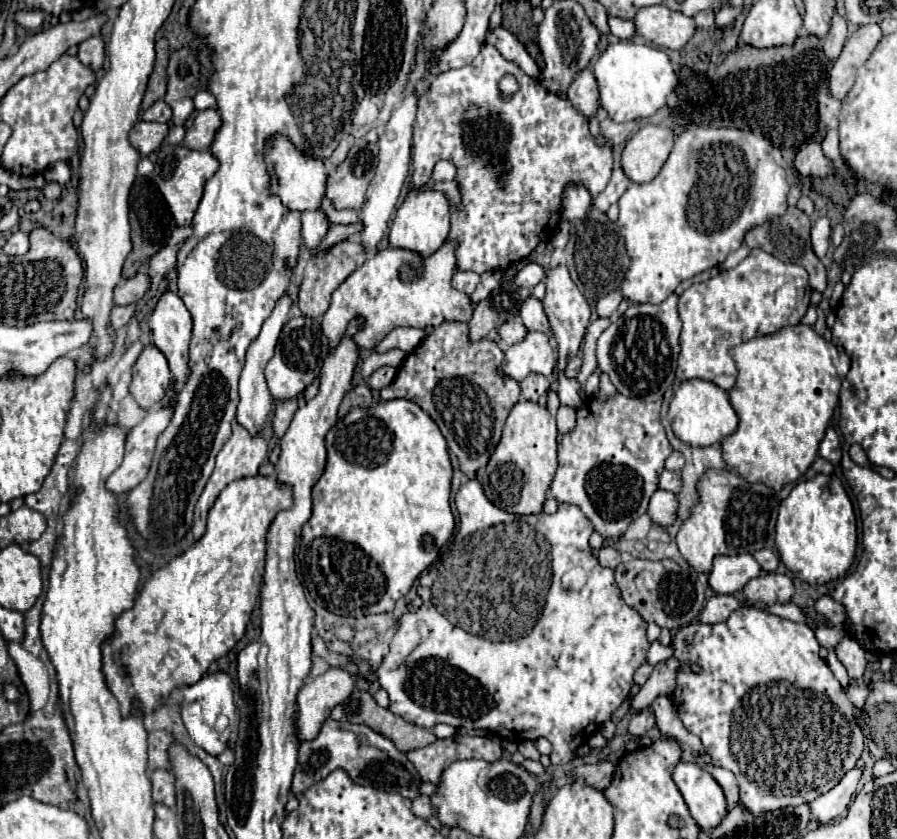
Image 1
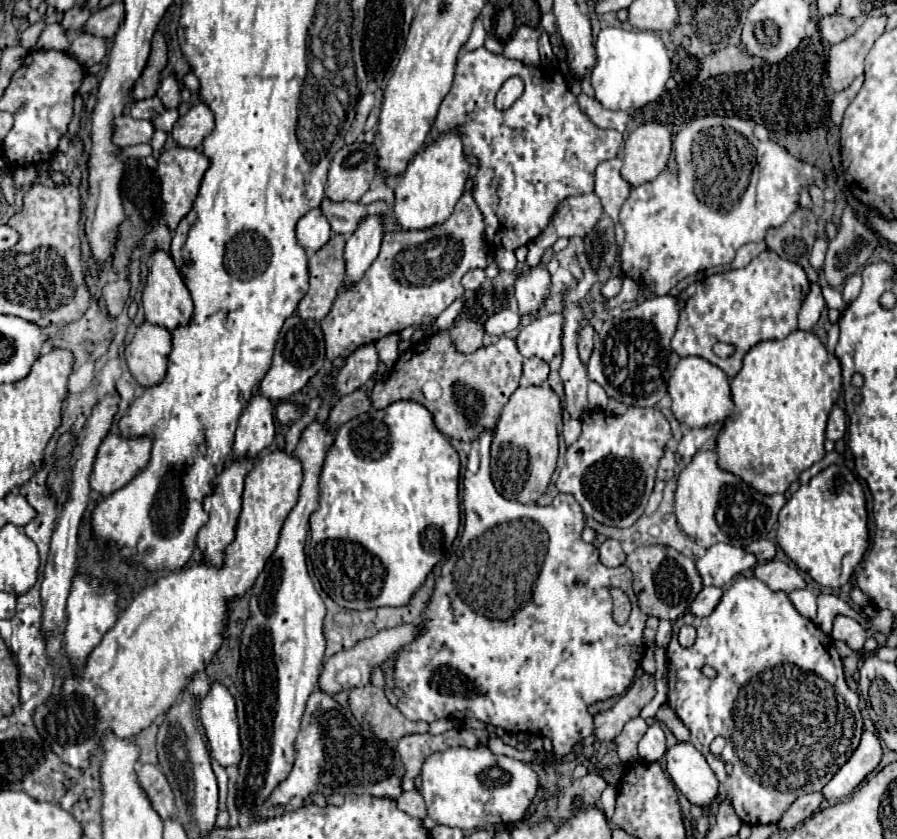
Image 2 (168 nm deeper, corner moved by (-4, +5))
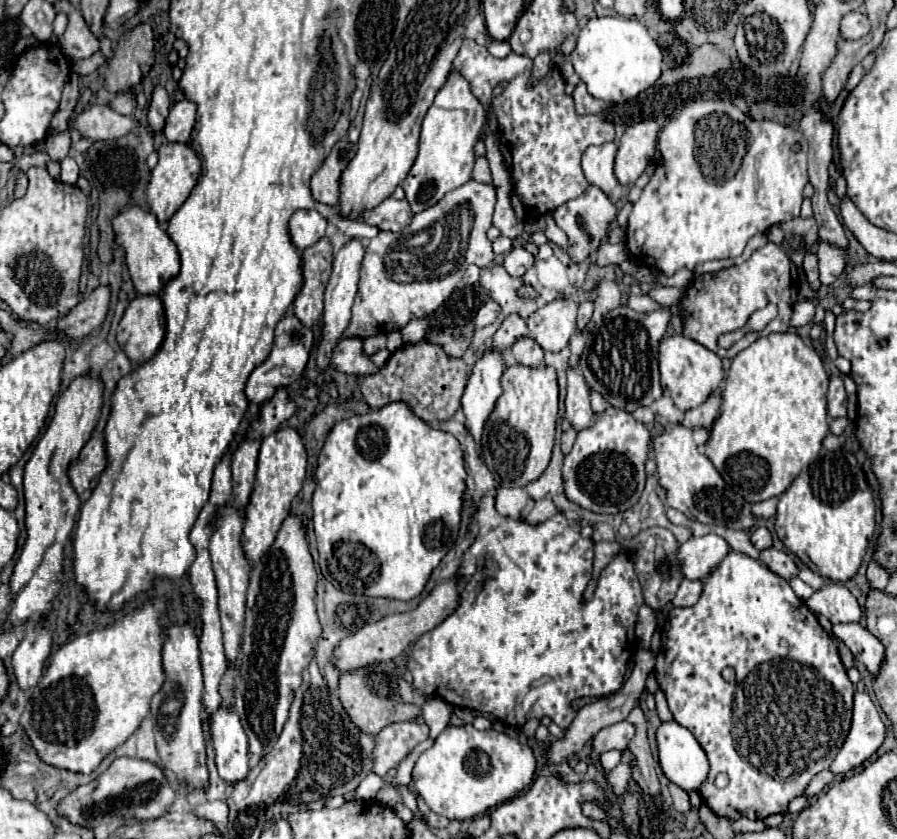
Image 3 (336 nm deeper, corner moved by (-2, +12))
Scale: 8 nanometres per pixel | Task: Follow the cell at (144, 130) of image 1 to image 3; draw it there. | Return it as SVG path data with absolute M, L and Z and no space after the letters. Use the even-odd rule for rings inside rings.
M86 106L78 116L68 120L70 130L78 130L90 140L116 140L126 136L136 126L136 120L114 112L110 106Z

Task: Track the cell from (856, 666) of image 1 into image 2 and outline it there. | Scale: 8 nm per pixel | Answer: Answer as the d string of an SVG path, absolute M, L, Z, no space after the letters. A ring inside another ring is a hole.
M840 615L840 617L836 617L836 621L834 621L832 637L844 641L854 653L860 653L864 641L866 641L866 629L864 629L858 621Z

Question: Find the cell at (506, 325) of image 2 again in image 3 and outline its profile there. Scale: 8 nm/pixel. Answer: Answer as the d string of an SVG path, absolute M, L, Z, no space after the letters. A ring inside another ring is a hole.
M490 300L490 302L482 304L482 306L480 306L480 310L476 312L476 320L474 320L476 328L482 328L482 326L486 326L486 324L492 324L492 322L496 320L498 312L500 312L500 306L498 306L496 302L492 302L492 300Z

